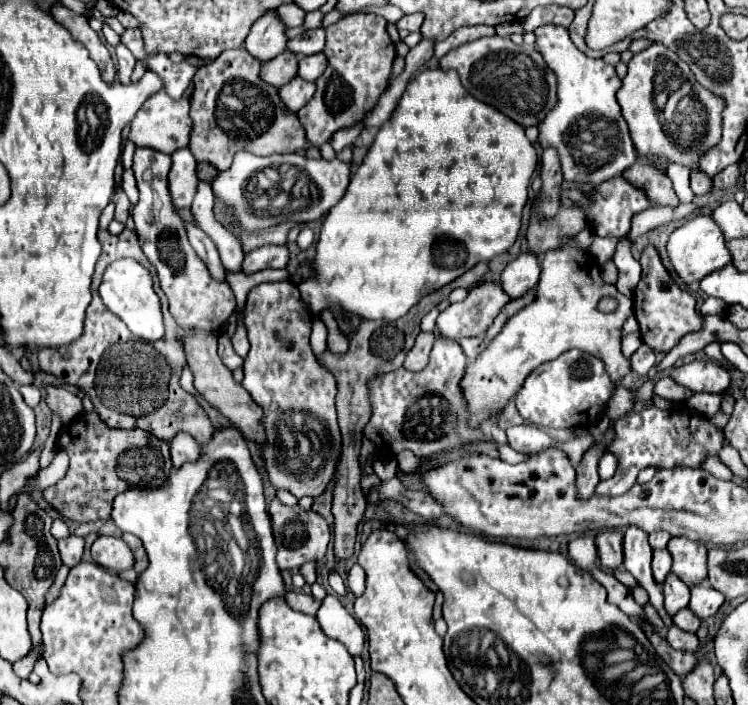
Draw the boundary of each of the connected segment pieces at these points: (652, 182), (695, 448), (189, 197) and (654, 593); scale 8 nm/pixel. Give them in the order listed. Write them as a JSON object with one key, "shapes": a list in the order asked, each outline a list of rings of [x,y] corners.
{"shapes":[[[[639,160],[637,166],[631,166],[623,172],[623,176],[635,184],[637,188],[645,190],[651,204],[661,204],[661,206],[675,206],[679,200],[673,192],[671,180],[667,176],[665,170],[655,170],[655,166],[651,166],[645,160]]],[[[675,406],[669,410],[645,408],[641,412],[631,412],[615,422],[615,440],[611,452],[617,456],[617,472],[611,480],[601,480],[597,494],[619,496],[625,494],[643,468],[673,468],[673,466],[691,466],[697,468],[705,462],[707,454],[717,456],[723,448],[723,430],[717,428],[709,418],[685,408]]],[[[189,148],[177,150],[171,158],[173,158],[173,166],[169,172],[169,192],[171,192],[173,204],[179,210],[183,210],[183,208],[191,206],[191,202],[197,194],[197,184],[199,184],[199,178],[195,174],[197,164],[195,164]]],[[[629,526],[623,536],[623,552],[625,552],[625,570],[633,574],[633,578],[643,586],[649,594],[649,602],[657,608],[657,612],[663,616],[665,626],[671,626],[671,618],[663,610],[663,594],[661,586],[655,584],[651,576],[651,546],[647,542],[647,534],[635,526]]]]}

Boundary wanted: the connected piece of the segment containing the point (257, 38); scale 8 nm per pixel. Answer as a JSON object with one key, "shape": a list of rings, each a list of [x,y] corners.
{"shape":[[[275,10],[265,12],[251,28],[249,36],[245,38],[245,48],[251,56],[259,58],[261,62],[267,62],[275,58],[277,54],[285,52],[287,36],[285,26],[277,20]]]}

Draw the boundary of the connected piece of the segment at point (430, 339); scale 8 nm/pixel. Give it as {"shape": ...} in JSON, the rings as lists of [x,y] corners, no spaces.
{"shape":[[[419,334],[415,346],[411,348],[411,352],[407,354],[405,358],[405,368],[411,370],[411,372],[417,372],[417,370],[423,370],[423,366],[427,366],[427,360],[429,360],[429,352],[433,348],[433,342],[435,342],[435,336],[433,334]]]}

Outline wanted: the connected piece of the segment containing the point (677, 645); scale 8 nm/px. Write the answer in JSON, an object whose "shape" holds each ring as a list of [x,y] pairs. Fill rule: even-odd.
{"shape":[[[675,624],[667,630],[667,642],[675,650],[687,650],[687,652],[695,652],[695,648],[699,646],[699,640],[697,640],[695,634],[679,630],[679,628],[675,628]]]}

